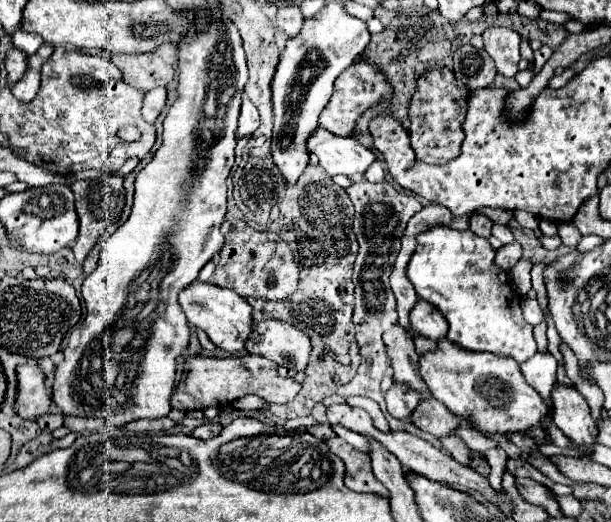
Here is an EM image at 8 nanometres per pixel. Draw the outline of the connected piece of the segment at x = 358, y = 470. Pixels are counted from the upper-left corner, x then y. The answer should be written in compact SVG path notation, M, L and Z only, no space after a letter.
M330 438L326 440L330 450L334 450L336 456L340 456L346 464L346 476L344 482L354 492L372 492L378 496L388 496L388 490L374 478L370 458L364 452L354 450L348 442L342 438Z

